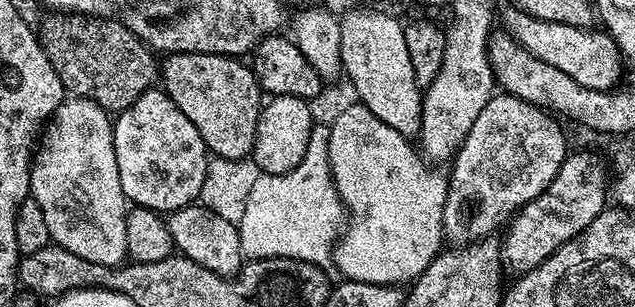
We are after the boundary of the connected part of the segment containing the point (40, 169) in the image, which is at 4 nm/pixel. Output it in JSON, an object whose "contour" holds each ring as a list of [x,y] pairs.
{"contour":[[[70,96],[61,102],[60,107],[54,111],[49,118],[43,132],[39,137],[39,144],[33,154],[33,163],[29,166],[29,192],[31,199],[39,203],[39,208],[43,211],[43,220],[47,223],[47,231],[52,244],[62,245],[67,251],[79,255],[79,259],[87,259],[91,263],[103,263],[104,265],[119,266],[127,257],[127,202],[123,183],[119,183],[119,163],[115,163],[115,143],[113,142],[113,121],[110,114],[106,113],[103,107],[99,107],[93,101],[88,101],[82,97]]]}

